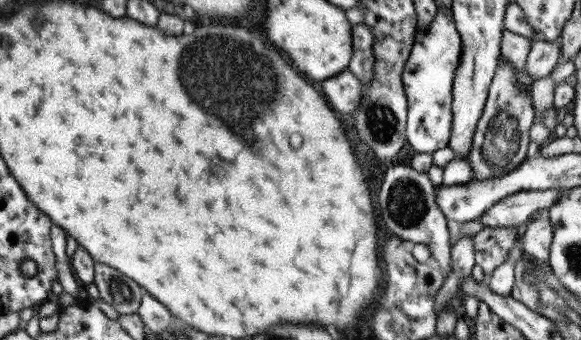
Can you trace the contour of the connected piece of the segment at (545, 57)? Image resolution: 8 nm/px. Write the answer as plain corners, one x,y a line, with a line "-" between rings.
558,40
552,42
532,41
523,71
534,82
540,77
546,77
558,64
559,60
560,43

